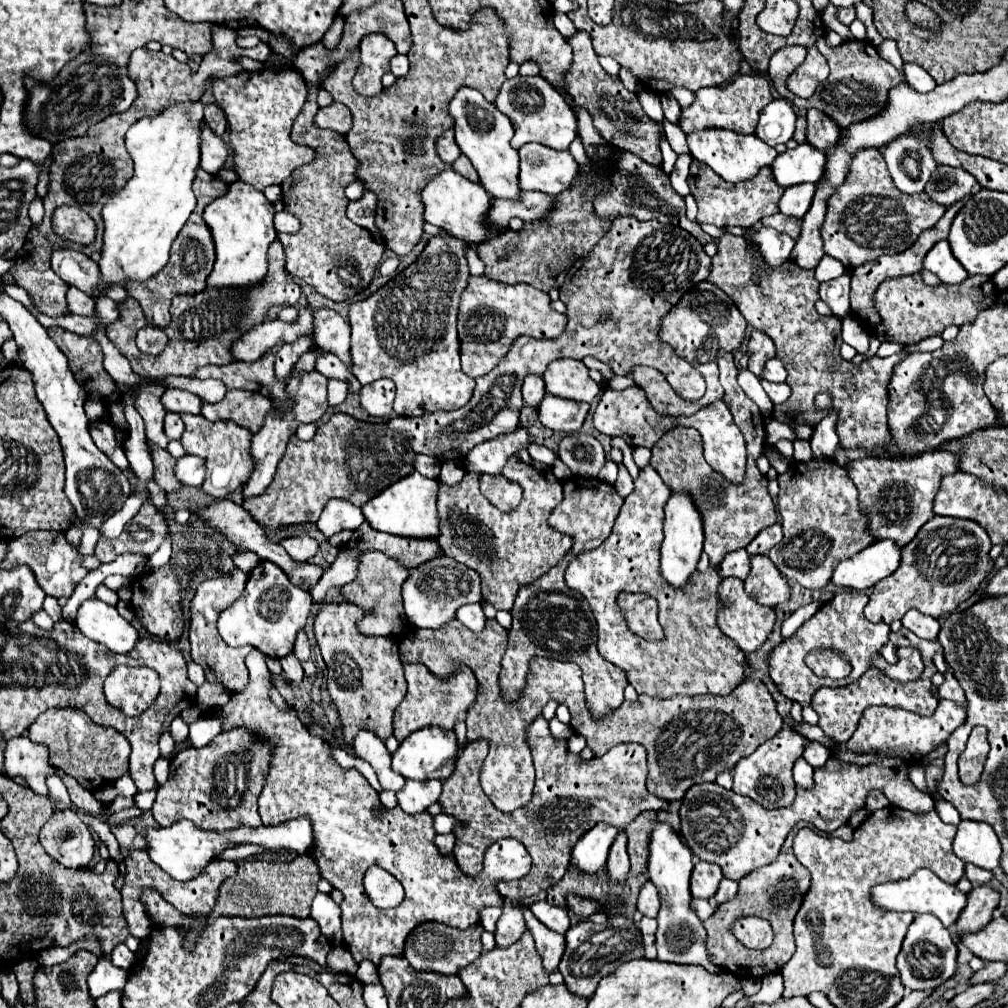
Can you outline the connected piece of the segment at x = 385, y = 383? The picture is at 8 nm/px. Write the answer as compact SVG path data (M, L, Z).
M378 379L370 385L364 385L360 391L362 407L376 417L390 415L392 401L394 401L394 383L390 383L390 379Z

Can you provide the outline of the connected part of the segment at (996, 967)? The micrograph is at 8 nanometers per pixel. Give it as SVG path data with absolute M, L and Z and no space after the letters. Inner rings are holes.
M986 963L984 969L976 971L972 977L970 977L970 983L968 985L976 985L976 983L986 983L986 981L998 981L1002 979L1006 973L1006 963Z

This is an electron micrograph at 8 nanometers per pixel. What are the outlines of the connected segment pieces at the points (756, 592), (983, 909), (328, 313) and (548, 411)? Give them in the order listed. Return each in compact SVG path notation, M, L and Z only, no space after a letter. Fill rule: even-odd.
M764 555L752 557L752 571L744 581L744 589L752 599L768 607L780 607L790 599L788 581L778 573L776 565Z
M988 885L974 887L968 893L968 905L964 907L964 911L956 921L958 939L966 933L976 933L982 927L986 927L992 919L992 911L998 907L998 899L1000 895L992 887Z
M334 309L314 311L314 341L350 365L350 325Z
M546 395L538 405L538 419L544 427L570 435L580 431L588 409L588 403L574 403L570 399Z

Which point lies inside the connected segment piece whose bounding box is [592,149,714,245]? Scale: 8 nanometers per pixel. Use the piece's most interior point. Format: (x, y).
(637, 189)

